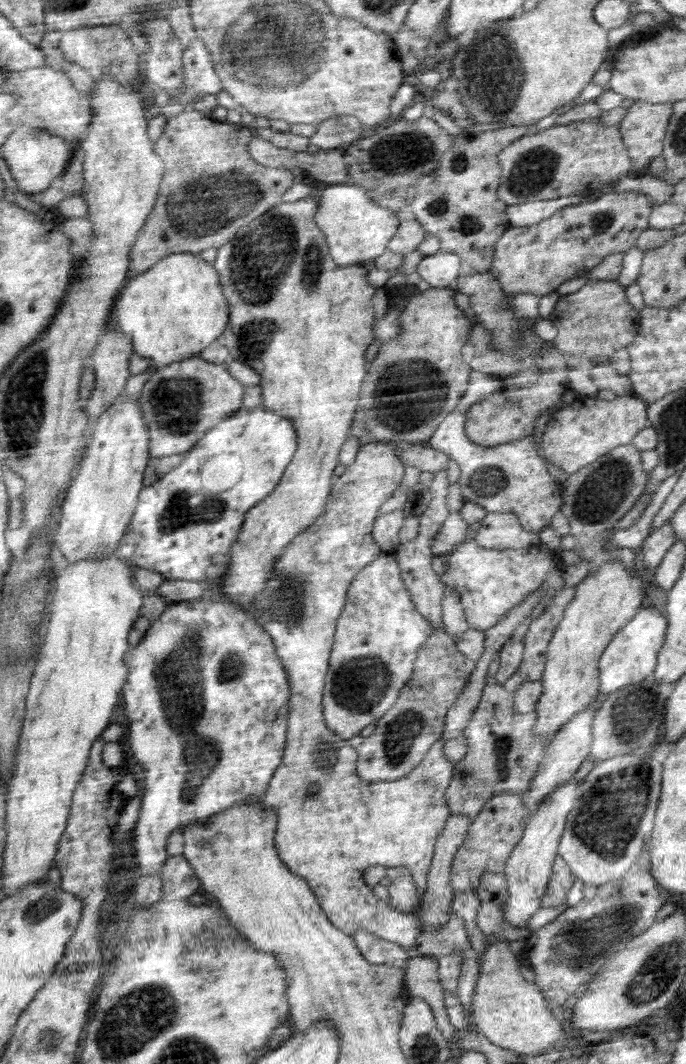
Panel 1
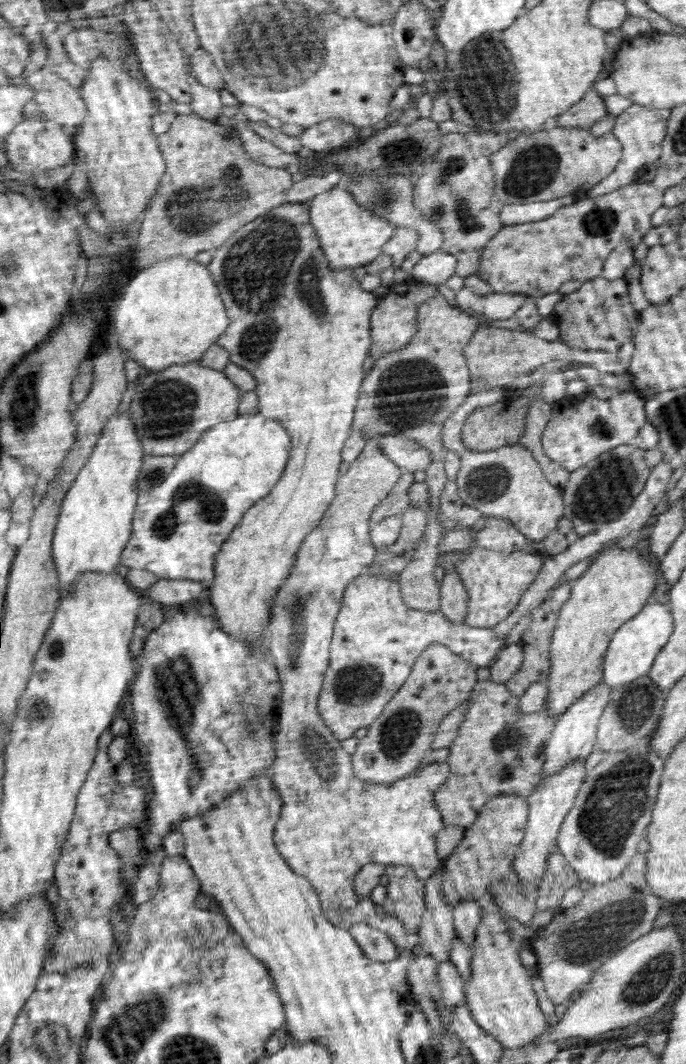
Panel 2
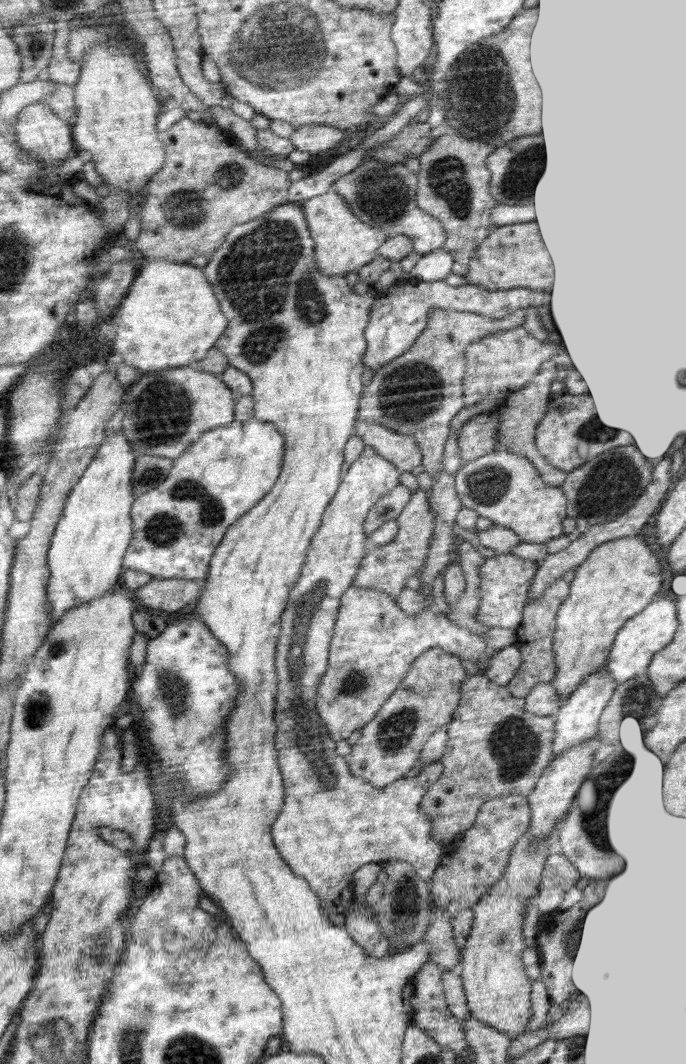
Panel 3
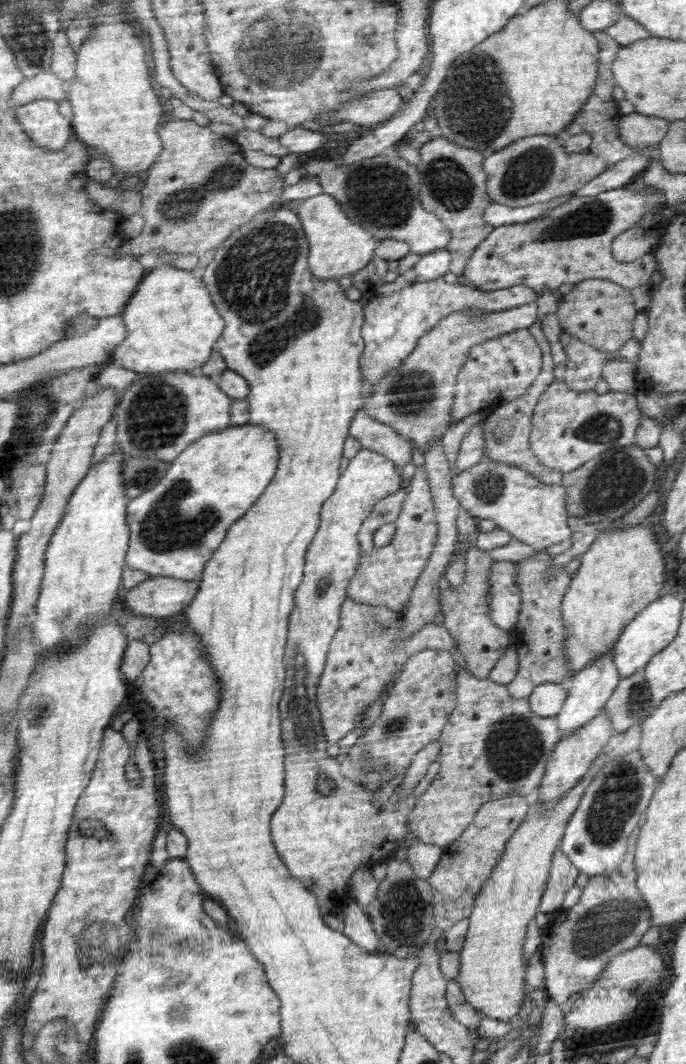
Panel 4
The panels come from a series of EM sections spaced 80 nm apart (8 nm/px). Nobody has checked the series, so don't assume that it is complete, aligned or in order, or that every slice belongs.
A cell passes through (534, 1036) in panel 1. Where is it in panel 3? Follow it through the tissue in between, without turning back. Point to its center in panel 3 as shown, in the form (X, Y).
(498, 993)

